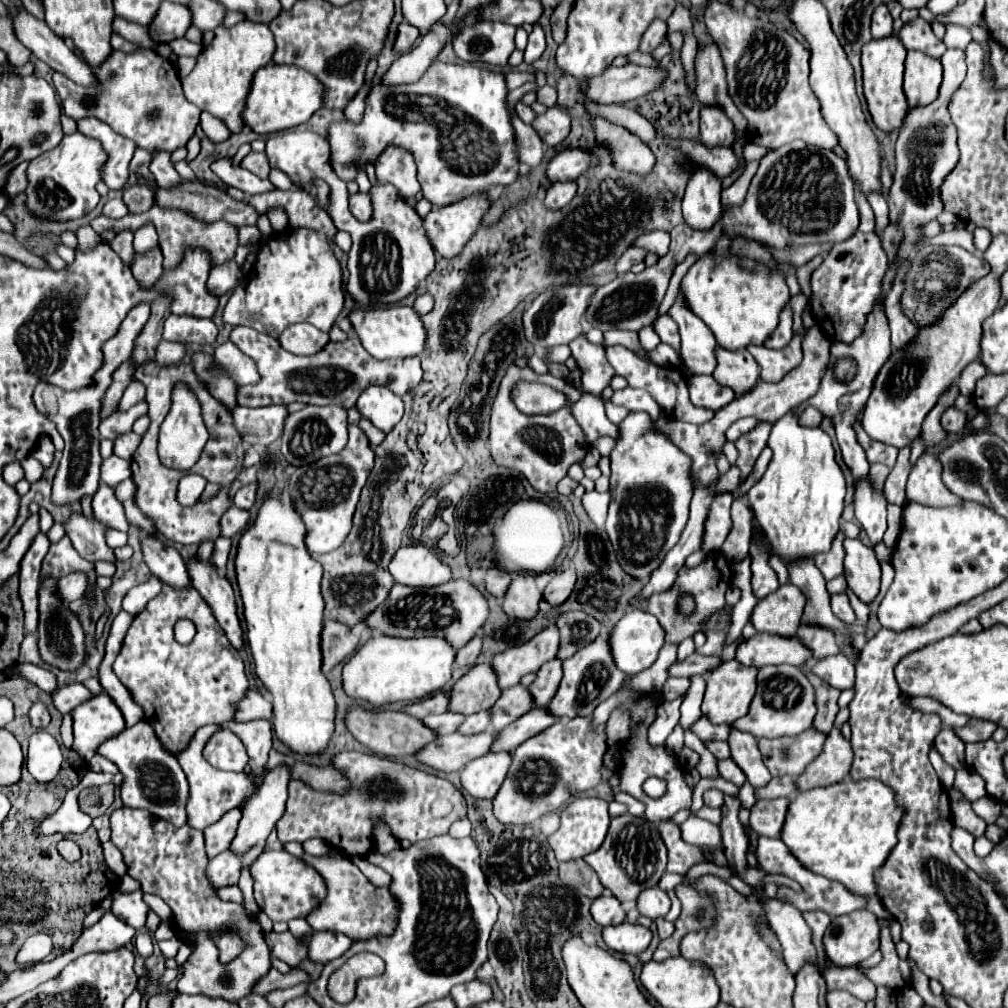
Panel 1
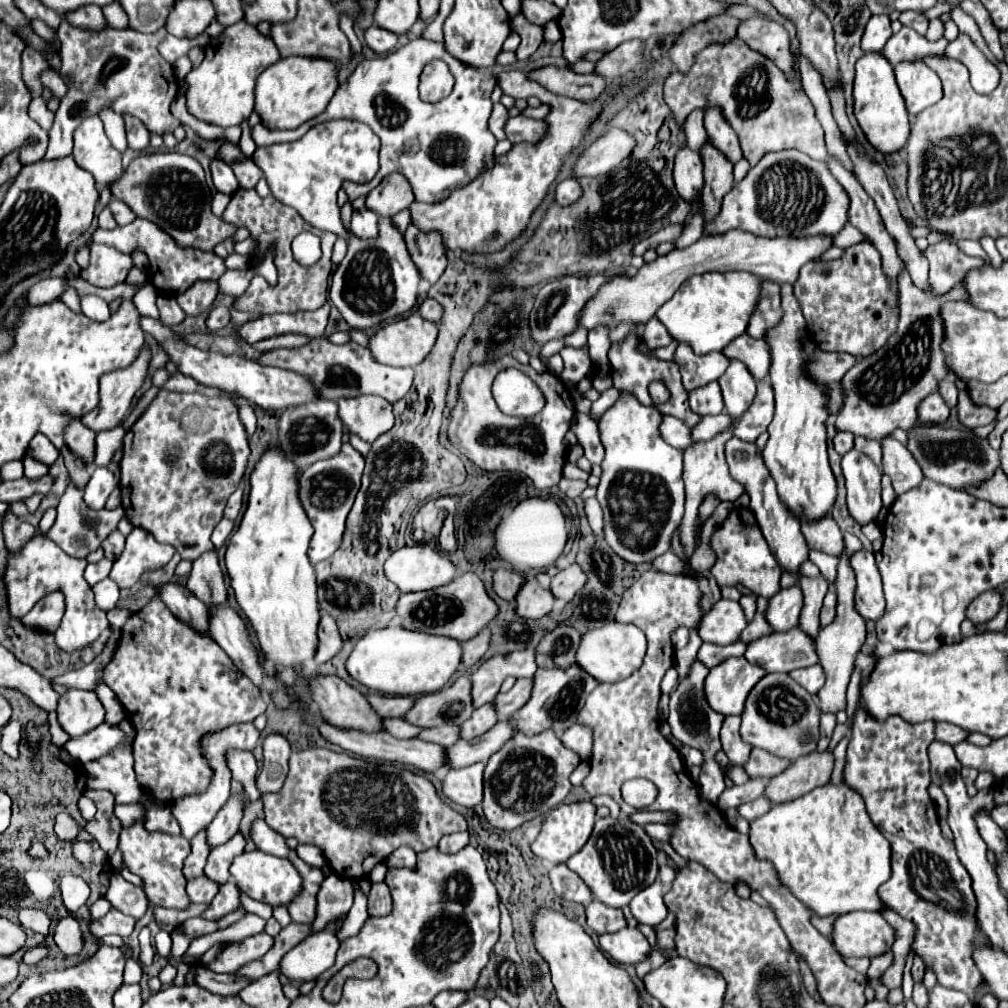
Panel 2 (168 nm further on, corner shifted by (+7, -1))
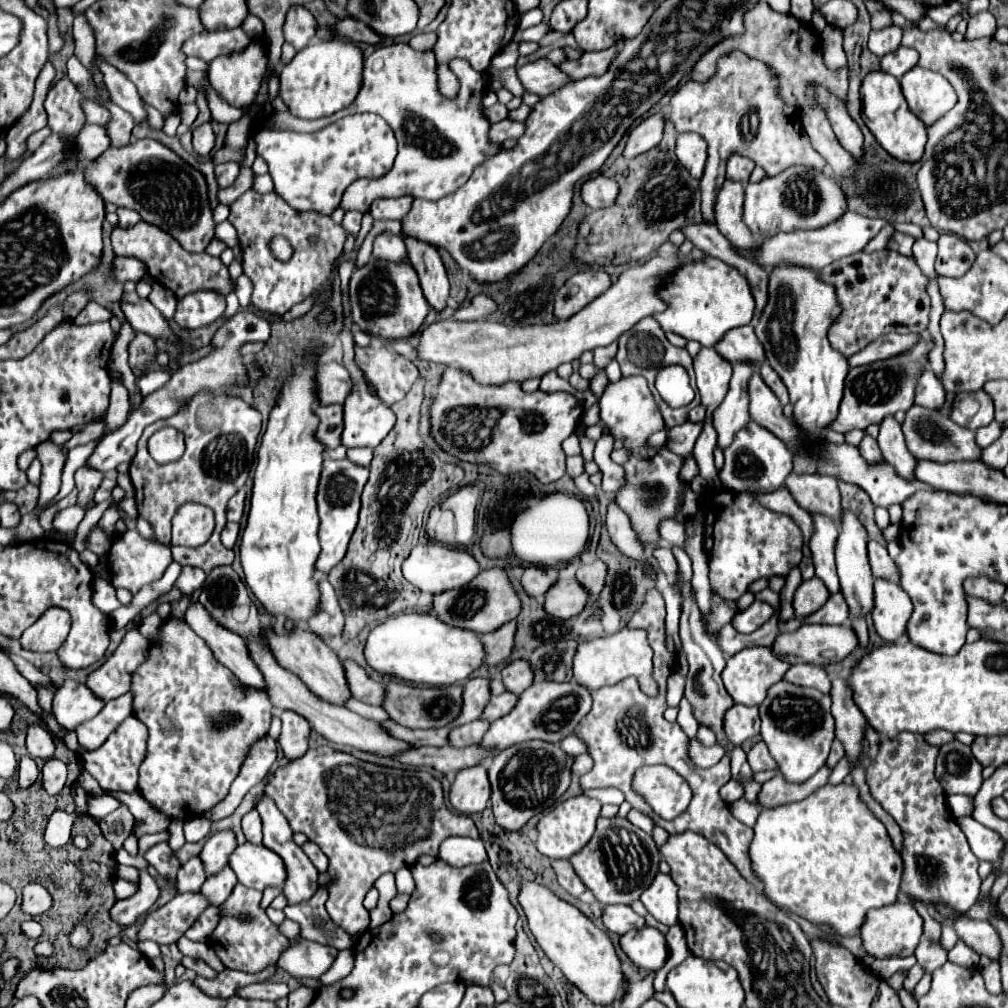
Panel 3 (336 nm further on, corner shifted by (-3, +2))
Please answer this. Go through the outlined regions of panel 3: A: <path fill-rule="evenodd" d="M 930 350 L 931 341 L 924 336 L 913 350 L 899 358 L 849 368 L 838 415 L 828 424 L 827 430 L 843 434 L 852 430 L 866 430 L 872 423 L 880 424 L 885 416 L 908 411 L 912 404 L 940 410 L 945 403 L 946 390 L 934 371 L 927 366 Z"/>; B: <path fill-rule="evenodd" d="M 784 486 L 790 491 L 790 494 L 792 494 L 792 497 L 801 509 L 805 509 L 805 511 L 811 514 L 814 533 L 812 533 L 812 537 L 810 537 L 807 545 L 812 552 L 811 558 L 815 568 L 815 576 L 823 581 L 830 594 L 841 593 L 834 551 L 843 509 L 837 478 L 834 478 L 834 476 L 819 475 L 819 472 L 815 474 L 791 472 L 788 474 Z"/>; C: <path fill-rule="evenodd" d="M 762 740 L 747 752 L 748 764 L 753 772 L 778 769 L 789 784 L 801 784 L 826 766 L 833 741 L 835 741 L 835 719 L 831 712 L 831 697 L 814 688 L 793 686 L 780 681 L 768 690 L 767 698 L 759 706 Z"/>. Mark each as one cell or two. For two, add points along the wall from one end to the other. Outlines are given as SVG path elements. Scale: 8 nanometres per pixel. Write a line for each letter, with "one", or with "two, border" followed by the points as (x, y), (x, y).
A: two, border (927, 366), (920, 372), (916, 380), (913, 397), (914, 403)
B: two, border (811, 514), (827, 514), (838, 524)
C: two, border (762, 739), (769, 753), (777, 767)

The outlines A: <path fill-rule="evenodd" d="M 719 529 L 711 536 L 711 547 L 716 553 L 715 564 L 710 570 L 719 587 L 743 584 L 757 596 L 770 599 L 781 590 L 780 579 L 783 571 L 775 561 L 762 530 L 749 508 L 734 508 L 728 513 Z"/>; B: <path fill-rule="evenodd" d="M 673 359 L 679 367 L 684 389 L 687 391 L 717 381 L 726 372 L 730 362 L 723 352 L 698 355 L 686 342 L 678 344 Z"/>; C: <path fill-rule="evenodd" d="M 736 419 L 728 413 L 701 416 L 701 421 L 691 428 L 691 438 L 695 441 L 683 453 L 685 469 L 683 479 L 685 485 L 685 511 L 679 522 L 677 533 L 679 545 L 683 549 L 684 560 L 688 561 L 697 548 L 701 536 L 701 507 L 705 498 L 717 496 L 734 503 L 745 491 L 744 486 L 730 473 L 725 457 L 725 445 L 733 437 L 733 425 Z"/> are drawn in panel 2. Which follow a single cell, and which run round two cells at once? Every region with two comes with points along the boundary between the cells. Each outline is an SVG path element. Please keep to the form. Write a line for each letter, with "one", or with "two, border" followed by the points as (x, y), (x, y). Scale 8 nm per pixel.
A: one
B: one
C: two, border (731, 428), (725, 432), (720, 432), (711, 440), (695, 441)

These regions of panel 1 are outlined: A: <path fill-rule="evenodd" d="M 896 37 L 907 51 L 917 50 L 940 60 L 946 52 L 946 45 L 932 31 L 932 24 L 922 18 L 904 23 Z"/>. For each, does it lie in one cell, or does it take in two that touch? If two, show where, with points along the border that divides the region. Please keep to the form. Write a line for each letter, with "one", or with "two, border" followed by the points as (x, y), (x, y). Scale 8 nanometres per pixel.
A: one

